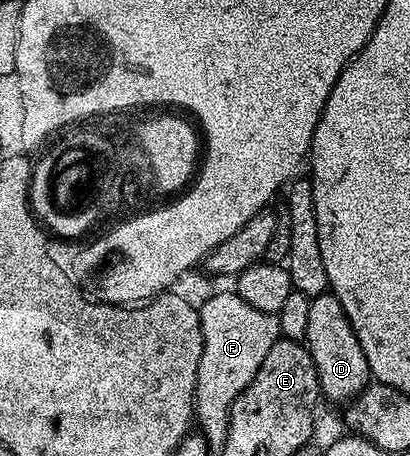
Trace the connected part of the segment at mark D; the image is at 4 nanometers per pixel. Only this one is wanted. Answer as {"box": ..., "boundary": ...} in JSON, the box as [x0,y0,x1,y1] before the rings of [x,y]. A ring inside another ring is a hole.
{"box":[303,292,370,404],"boundary":[[[330,292],[311,299],[303,341],[314,360],[323,397],[328,397],[332,402],[347,404],[369,385],[370,371],[366,352],[362,352],[362,344],[358,344],[358,336],[354,336],[354,328],[342,304]]]}

